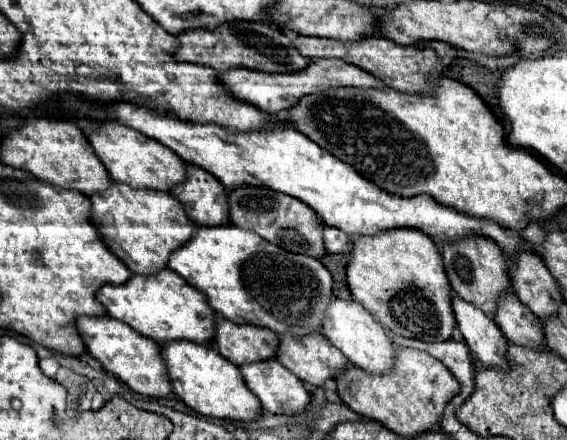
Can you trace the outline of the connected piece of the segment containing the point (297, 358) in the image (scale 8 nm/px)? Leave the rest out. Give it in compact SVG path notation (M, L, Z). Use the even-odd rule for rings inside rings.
M309 334L307 338L281 336L277 360L311 386L325 386L327 380L335 380L341 370L349 366L349 360L337 350L323 334Z

